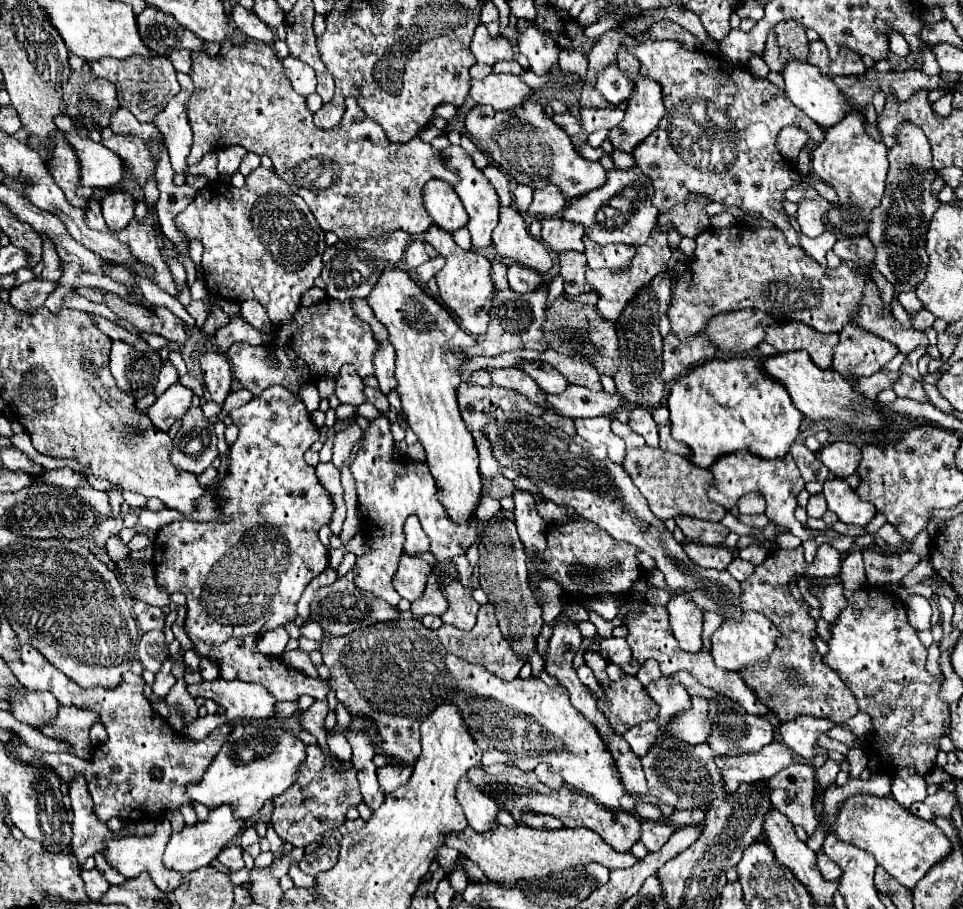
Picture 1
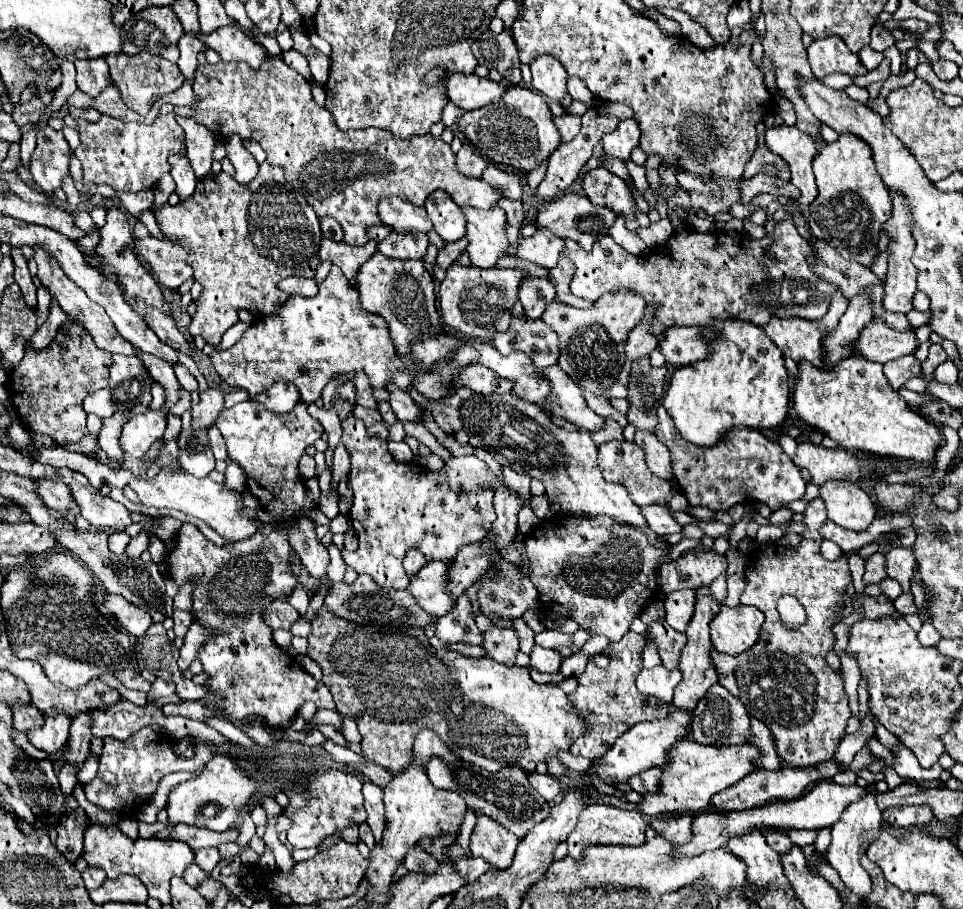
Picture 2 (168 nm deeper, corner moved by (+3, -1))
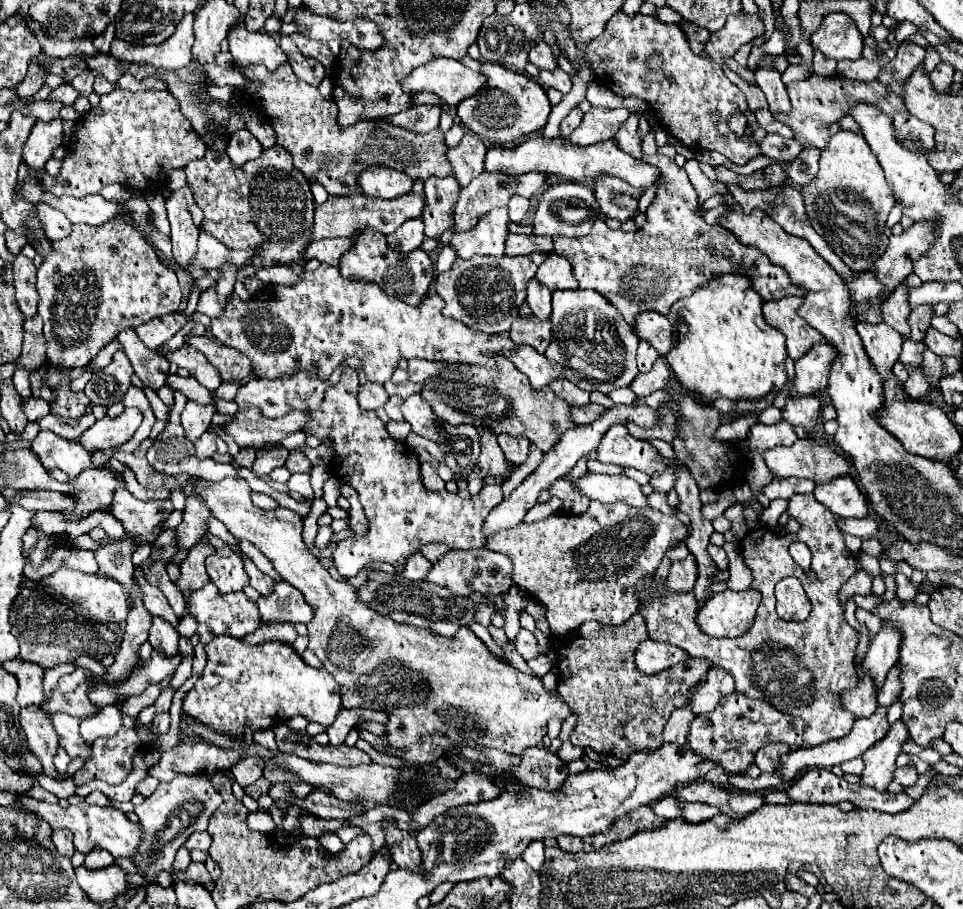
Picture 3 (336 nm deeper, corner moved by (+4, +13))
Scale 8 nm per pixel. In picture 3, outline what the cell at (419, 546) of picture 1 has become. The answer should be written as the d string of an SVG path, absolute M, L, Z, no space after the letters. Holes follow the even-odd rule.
M416 552L416 554L408 556L408 562L406 562L406 568L404 568L402 576L406 580L414 580L414 582L416 580L424 580L430 568L432 568L432 564L420 552Z

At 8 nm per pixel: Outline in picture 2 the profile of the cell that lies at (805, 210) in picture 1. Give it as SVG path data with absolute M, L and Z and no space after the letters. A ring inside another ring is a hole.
M779 124L767 128L767 146L791 166L791 182L801 190L797 202L801 206L809 206L811 200L817 196L815 176L811 168L811 162L817 156L813 138L797 130L797 126Z

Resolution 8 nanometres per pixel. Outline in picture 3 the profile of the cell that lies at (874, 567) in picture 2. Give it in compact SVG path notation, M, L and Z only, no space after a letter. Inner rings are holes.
M856 570L848 582L842 586L840 590L840 600L846 602L848 598L852 598L854 594L870 594L872 592L872 574L866 570Z

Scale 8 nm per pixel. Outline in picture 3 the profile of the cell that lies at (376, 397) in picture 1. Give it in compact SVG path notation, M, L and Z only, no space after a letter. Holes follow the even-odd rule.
M390 396L388 402L384 404L384 410L386 410L386 414L388 414L390 420L396 420L396 422L404 420L402 418L402 412L400 412L400 404L402 404L402 398L400 396Z

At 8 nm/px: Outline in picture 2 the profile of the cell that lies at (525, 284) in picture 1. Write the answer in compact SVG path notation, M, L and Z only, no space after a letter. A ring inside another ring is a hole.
M529 278L519 288L519 300L525 308L527 318L531 320L539 320L547 304L553 302L553 298L555 298L553 284L549 284L549 280L545 278Z

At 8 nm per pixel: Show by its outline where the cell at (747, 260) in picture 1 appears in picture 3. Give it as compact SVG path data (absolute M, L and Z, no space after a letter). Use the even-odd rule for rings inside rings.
M662 154L644 156L640 162L648 162L664 174L664 182L656 186L656 198L648 206L650 224L636 232L622 232L608 228L604 220L596 220L588 236L552 238L554 252L564 254L572 262L580 286L606 296L628 324L634 324L636 316L644 310L668 314L674 302L686 298L712 278L730 272L748 278L764 302L784 296L804 296L800 286L792 286L782 266L772 264L760 250L738 242L730 230L706 224L698 212L698 194L684 168L678 168L674 160ZM642 282L648 284L648 290L642 288Z

